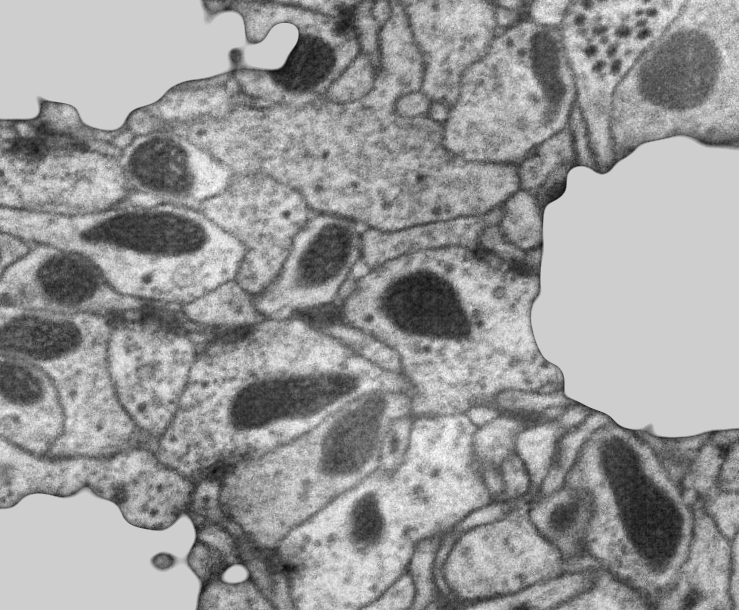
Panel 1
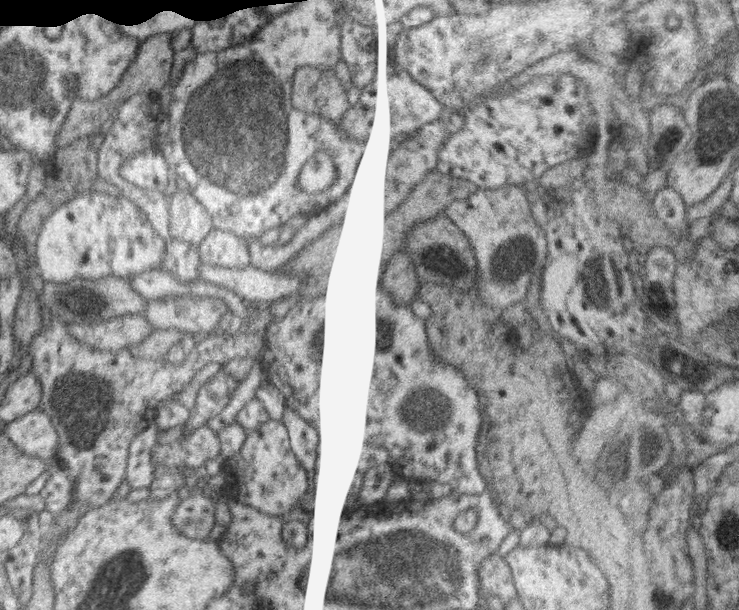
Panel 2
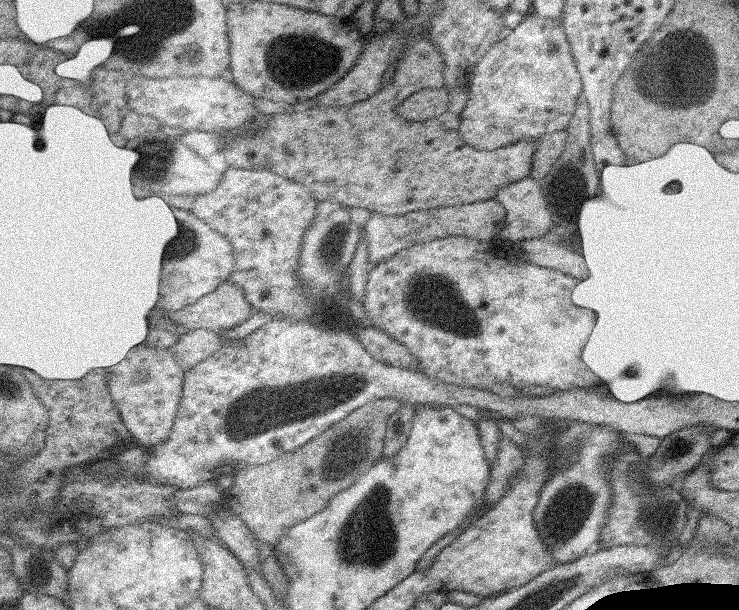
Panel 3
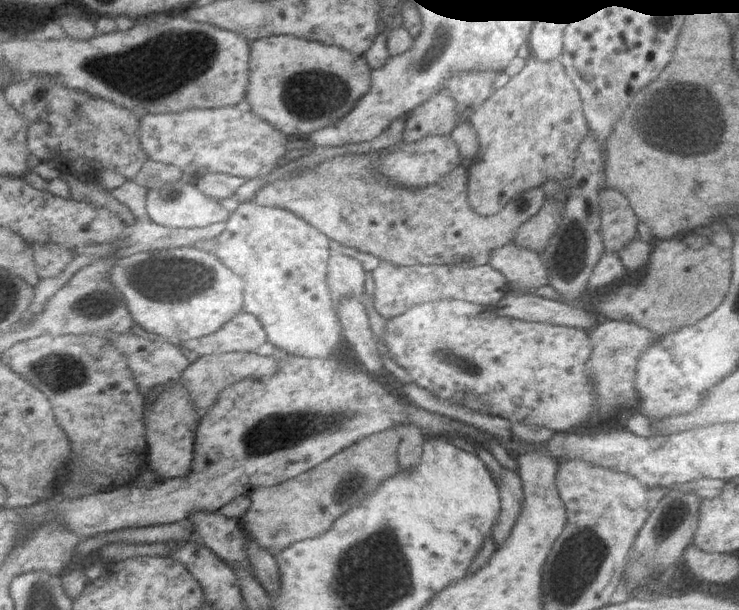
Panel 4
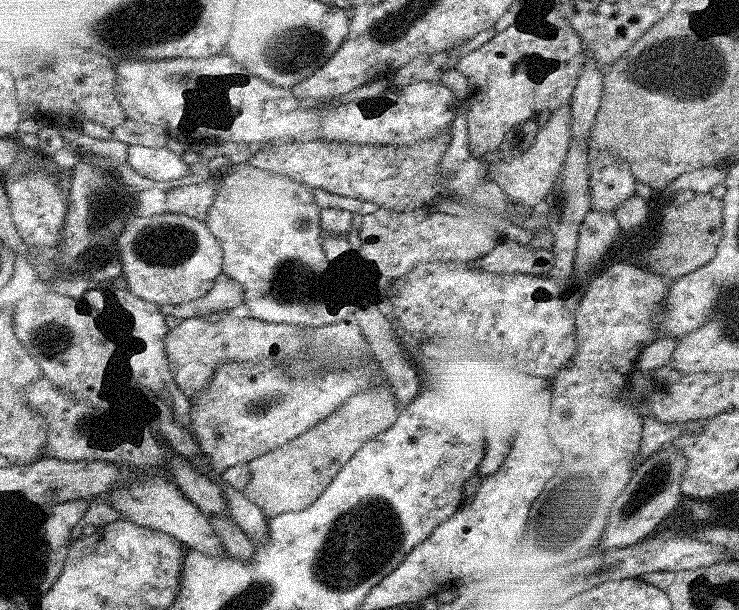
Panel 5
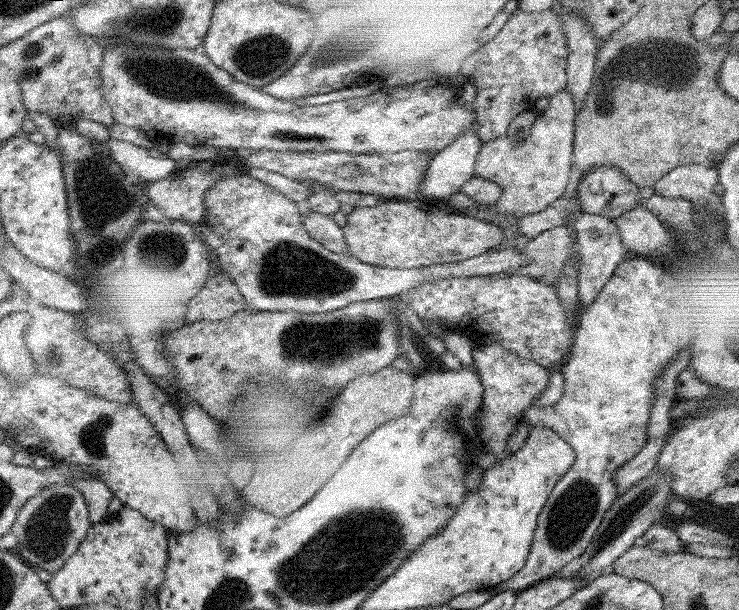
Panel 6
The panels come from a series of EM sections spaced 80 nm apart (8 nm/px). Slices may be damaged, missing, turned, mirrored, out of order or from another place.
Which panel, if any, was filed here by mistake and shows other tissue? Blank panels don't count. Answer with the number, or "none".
2

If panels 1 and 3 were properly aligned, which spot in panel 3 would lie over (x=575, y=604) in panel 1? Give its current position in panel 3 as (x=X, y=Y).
(x=578, y=600)

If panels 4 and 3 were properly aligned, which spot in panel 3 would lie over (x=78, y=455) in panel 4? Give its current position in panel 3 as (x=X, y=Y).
(x=57, y=425)

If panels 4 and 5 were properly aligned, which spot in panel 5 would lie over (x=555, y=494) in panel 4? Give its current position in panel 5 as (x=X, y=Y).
(x=547, y=442)

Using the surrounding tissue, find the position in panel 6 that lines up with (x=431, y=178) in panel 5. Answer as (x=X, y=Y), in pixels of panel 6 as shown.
(x=428, y=179)

